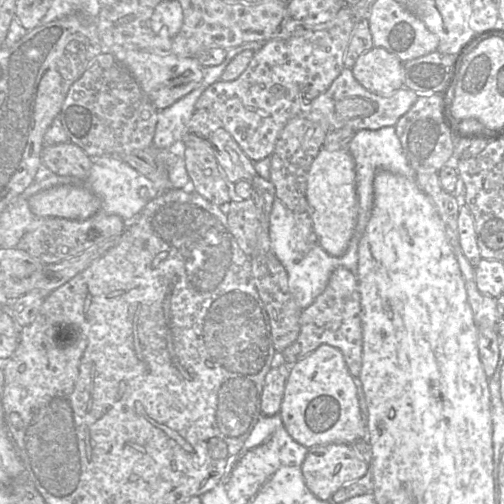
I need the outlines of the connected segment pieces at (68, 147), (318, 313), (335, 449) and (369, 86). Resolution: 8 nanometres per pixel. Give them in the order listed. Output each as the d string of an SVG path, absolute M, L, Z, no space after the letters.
M71 142L45 145L41 160L54 173L72 176L82 181L88 177L92 166L91 157Z
M337 267L331 274L325 290L300 314L300 332L296 341L281 352L281 358L285 364L294 364L307 356L322 344L328 344L339 349L344 357L346 366L353 377L358 377L362 367L362 321L361 321L361 298L358 288L357 276L346 267Z
M328 443L309 448L301 467L307 488L323 501L330 500L338 489L363 477L368 468L369 465L348 443Z
M381 47L361 54L351 70L363 87L377 95L389 96L404 87L403 63Z

